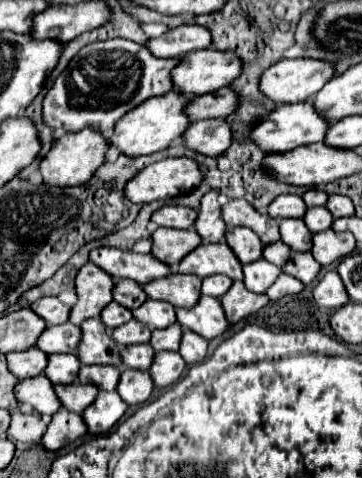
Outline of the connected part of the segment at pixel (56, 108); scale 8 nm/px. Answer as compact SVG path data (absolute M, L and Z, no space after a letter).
M112 38L104 42L94 42L84 46L68 64L68 68L54 80L52 88L46 92L42 102L42 120L52 130L64 130L64 132L80 132L84 128L96 130L104 136L108 136L114 130L114 124L132 108L148 100L150 96L160 96L170 88L170 68L178 64L178 58L154 58L148 48L142 44L136 44L132 40L124 38Z

